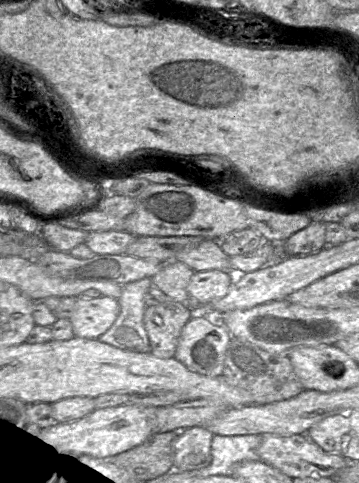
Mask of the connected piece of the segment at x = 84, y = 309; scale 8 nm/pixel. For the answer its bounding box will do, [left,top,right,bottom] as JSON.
[69,296,120,339]

